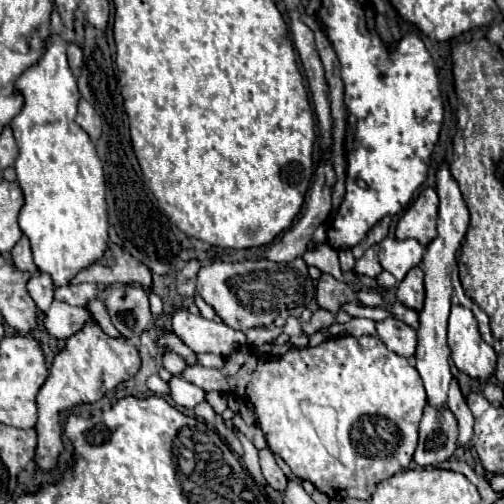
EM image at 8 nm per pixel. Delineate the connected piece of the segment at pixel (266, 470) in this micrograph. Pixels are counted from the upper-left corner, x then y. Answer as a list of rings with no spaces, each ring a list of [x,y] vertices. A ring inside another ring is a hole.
[[[269,448],[259,450],[259,462],[261,462],[261,472],[263,472],[267,484],[269,484],[273,490],[277,490],[277,492],[283,494],[283,490],[287,490],[287,476],[285,476],[283,470],[277,466],[275,456],[273,456],[273,452],[271,452]]]

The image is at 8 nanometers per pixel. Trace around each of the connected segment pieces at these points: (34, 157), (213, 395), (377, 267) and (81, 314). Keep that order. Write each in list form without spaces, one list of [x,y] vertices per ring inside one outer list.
[[[51,36],[43,58],[17,78],[15,88],[23,94],[25,104],[11,120],[19,146],[15,160],[17,182],[25,194],[19,226],[31,242],[37,270],[49,274],[55,288],[67,286],[81,270],[97,264],[109,240],[103,166],[95,144],[87,132],[75,124],[81,94],[67,66],[65,50],[67,42],[61,36]]]
[[[207,392],[207,402],[213,406],[217,414],[221,414],[227,408],[227,394],[225,392]]]
[[[377,246],[369,248],[369,250],[363,254],[363,258],[357,260],[353,272],[355,272],[355,274],[361,274],[361,276],[369,276],[369,278],[377,278],[377,276],[383,272],[383,268],[381,268],[381,264],[379,264],[379,260],[377,260]]]
[[[59,300],[51,304],[43,318],[47,332],[59,340],[67,340],[71,334],[77,334],[89,320],[95,322],[95,316],[89,308],[77,308]]]

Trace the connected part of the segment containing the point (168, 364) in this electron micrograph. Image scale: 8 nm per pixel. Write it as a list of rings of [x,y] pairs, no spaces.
[[[165,350],[163,352],[163,366],[175,374],[175,376],[181,376],[181,372],[185,370],[187,362],[183,362],[183,358],[179,358],[179,354],[175,354],[173,350]]]

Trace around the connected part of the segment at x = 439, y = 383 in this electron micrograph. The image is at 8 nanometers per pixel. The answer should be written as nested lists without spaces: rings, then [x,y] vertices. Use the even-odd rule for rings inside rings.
[[[443,166],[437,172],[437,194],[439,194],[439,220],[437,220],[437,232],[439,236],[425,248],[421,270],[425,272],[425,306],[419,314],[421,326],[417,328],[419,346],[415,354],[415,368],[423,378],[425,390],[427,390],[427,402],[435,410],[447,408],[447,392],[449,384],[453,380],[453,374],[449,370],[449,346],[447,346],[447,318],[449,318],[449,300],[451,300],[451,264],[455,262],[455,252],[467,232],[469,226],[469,208],[457,188],[457,182],[451,178],[449,168]]]

